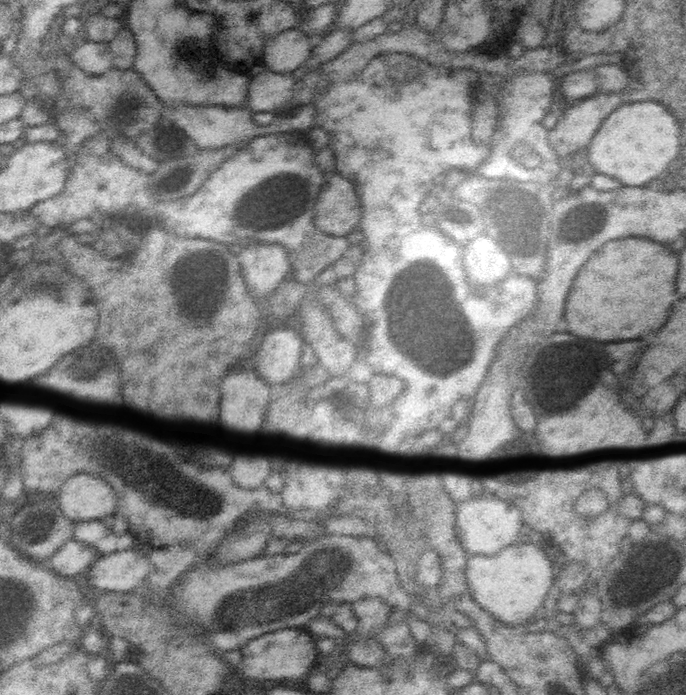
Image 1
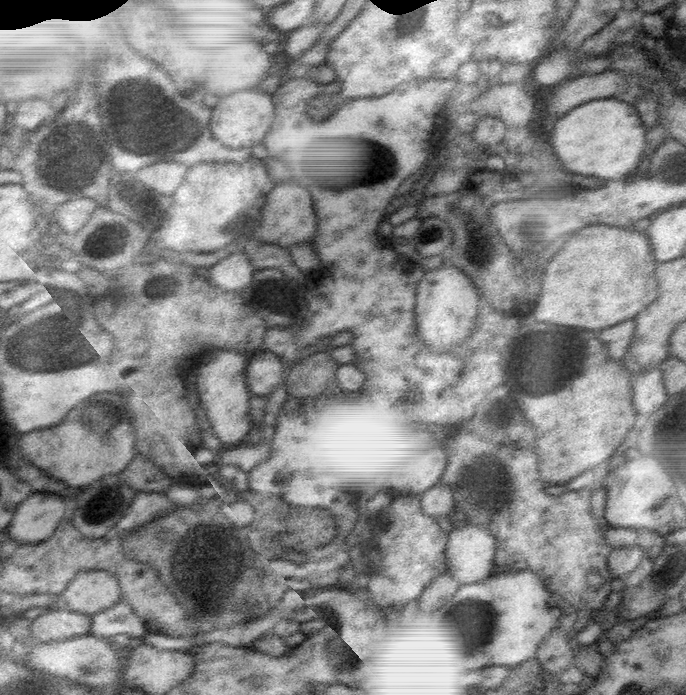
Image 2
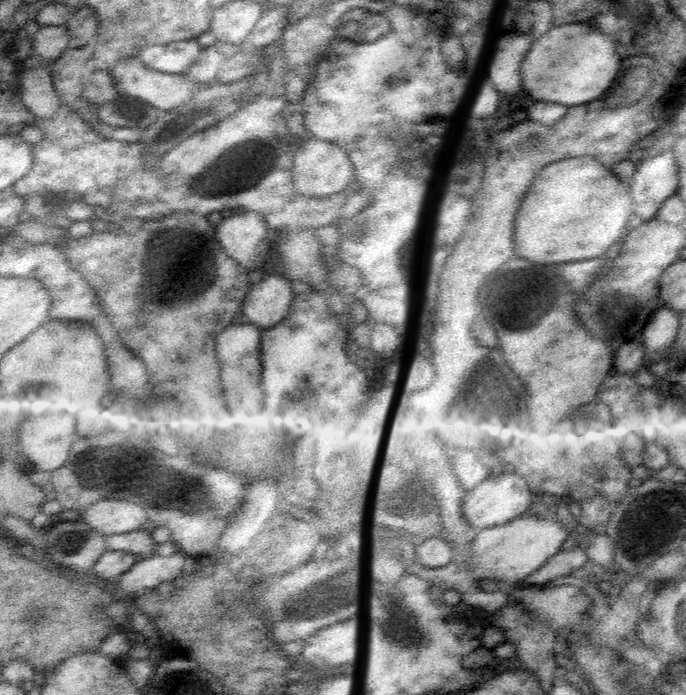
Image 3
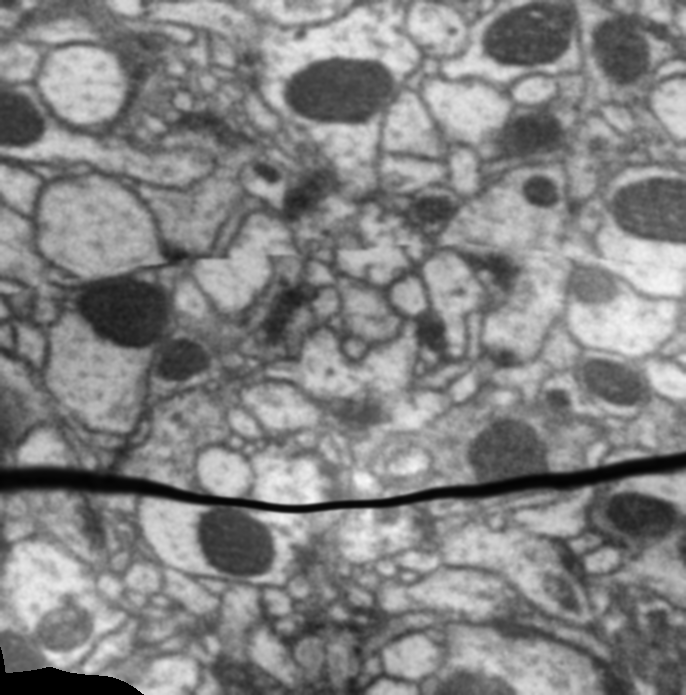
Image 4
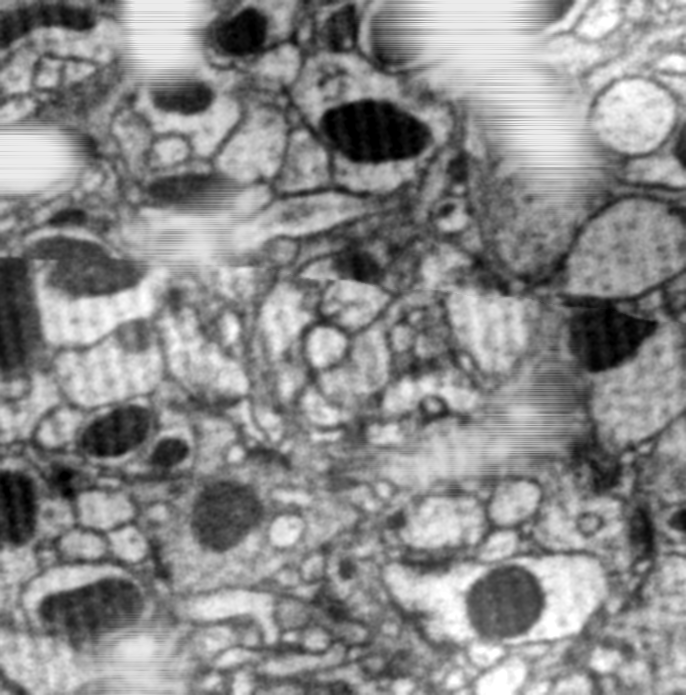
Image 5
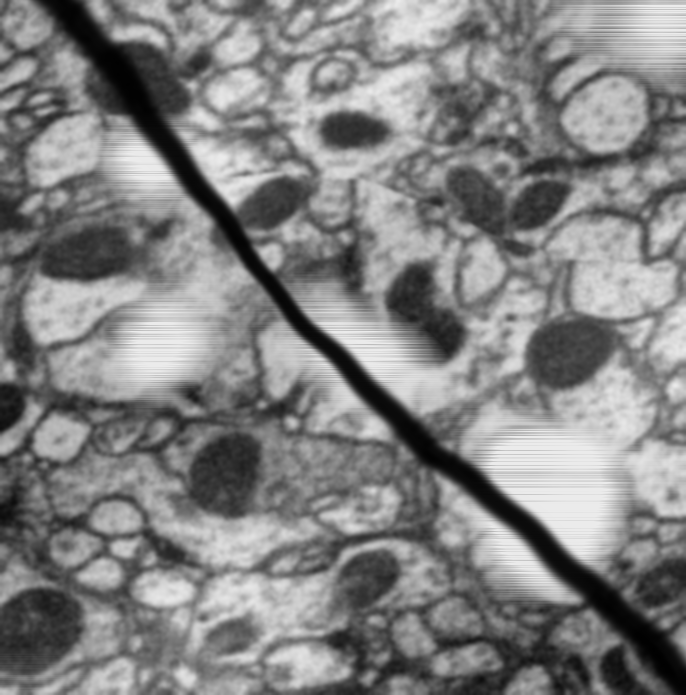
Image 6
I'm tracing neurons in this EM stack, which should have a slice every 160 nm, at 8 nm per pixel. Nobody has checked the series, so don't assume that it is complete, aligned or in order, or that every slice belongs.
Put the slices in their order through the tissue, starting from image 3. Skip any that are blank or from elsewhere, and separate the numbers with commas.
3, 1, 6, 2, 4, 5

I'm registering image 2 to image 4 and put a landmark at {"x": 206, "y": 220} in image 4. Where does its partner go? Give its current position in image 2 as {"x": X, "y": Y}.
{"x": 496, "y": 279}

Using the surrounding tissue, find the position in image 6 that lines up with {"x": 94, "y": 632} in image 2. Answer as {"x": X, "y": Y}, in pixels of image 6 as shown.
{"x": 113, "y": 552}

